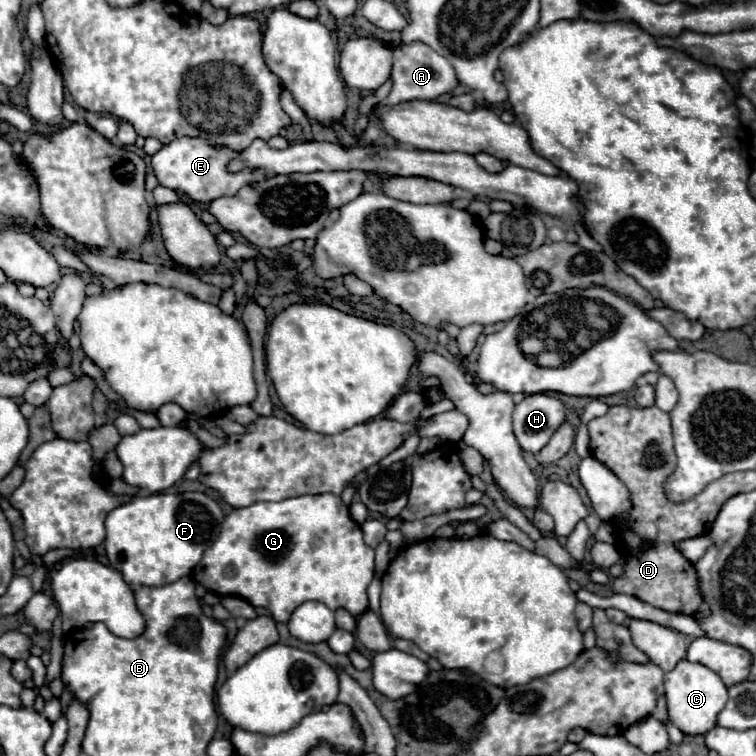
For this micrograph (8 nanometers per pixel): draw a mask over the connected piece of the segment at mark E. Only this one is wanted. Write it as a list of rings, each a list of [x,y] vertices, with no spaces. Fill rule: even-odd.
[[[184,136],[176,142],[162,146],[162,150],[152,156],[152,170],[154,170],[160,186],[182,192],[186,198],[190,198],[194,202],[212,202],[220,196],[234,196],[246,184],[264,180],[264,176],[266,176],[264,170],[242,170],[236,174],[228,174],[226,164],[232,158],[236,158],[236,154],[238,152],[222,148],[222,146],[220,148],[208,146],[202,138]]]

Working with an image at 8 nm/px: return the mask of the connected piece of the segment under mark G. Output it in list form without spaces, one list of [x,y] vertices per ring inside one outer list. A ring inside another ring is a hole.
[[[316,494],[316,496],[300,496],[300,498],[288,498],[282,502],[256,502],[252,506],[246,508],[236,508],[232,510],[224,522],[222,522],[222,532],[218,536],[218,540],[204,552],[200,564],[194,568],[194,578],[196,582],[200,582],[206,590],[218,594],[218,596],[240,596],[244,600],[248,600],[252,606],[262,606],[268,608],[274,616],[276,622],[286,622],[292,614],[292,610],[296,610],[296,606],[300,606],[300,602],[306,600],[318,600],[324,602],[330,610],[336,608],[346,608],[352,616],[360,616],[362,612],[368,610],[368,594],[366,588],[370,584],[374,576],[374,548],[370,548],[364,538],[362,538],[362,530],[360,524],[356,524],[350,514],[348,514],[348,506],[344,506],[344,502],[340,500],[340,496],[336,494]]]

